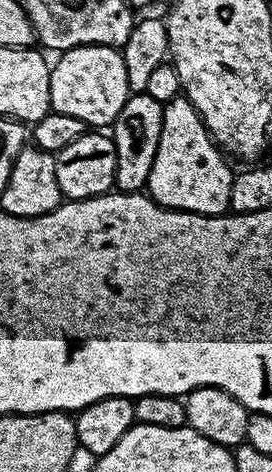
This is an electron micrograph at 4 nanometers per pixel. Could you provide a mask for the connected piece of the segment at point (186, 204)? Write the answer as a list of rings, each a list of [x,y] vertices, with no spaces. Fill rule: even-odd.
[[[181,93],[164,104],[162,137],[158,137],[158,151],[154,153],[154,163],[150,165],[147,194],[155,203],[169,207],[171,211],[189,211],[199,215],[225,214],[230,208],[230,189],[234,178],[234,170],[227,161],[225,152],[217,147],[212,134],[206,129],[198,109],[194,109],[191,101]]]

